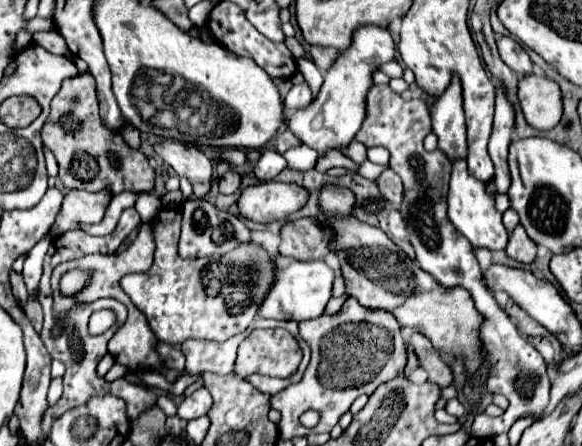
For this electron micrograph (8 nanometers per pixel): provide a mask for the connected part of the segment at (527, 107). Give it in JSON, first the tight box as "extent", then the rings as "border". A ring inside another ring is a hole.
{"extent":[518,74,562,130],"border":[[[536,74],[518,78],[518,102],[526,122],[536,130],[550,130],[562,116],[560,88],[552,78]]]}

